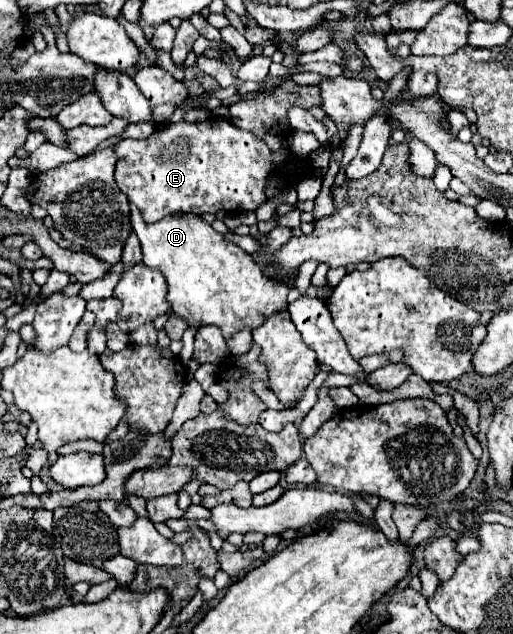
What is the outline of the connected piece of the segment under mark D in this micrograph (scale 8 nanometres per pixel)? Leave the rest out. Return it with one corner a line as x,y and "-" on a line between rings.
130,205
130,221
132,221
132,231
138,235
142,253
144,253
144,263
148,267
156,267
162,271
168,283
168,301
172,303
172,309
186,317
188,323
200,321
202,325
218,325
224,333
224,339
232,337
232,333
240,329
256,329
268,315
282,311
288,295
288,285
284,281
274,281
264,275
260,265
248,255
244,249
240,249
234,243
228,243
222,233
214,231
210,223
206,223
198,215
186,215
186,213
176,213
168,215
156,223
146,223
142,219
142,213
136,205

